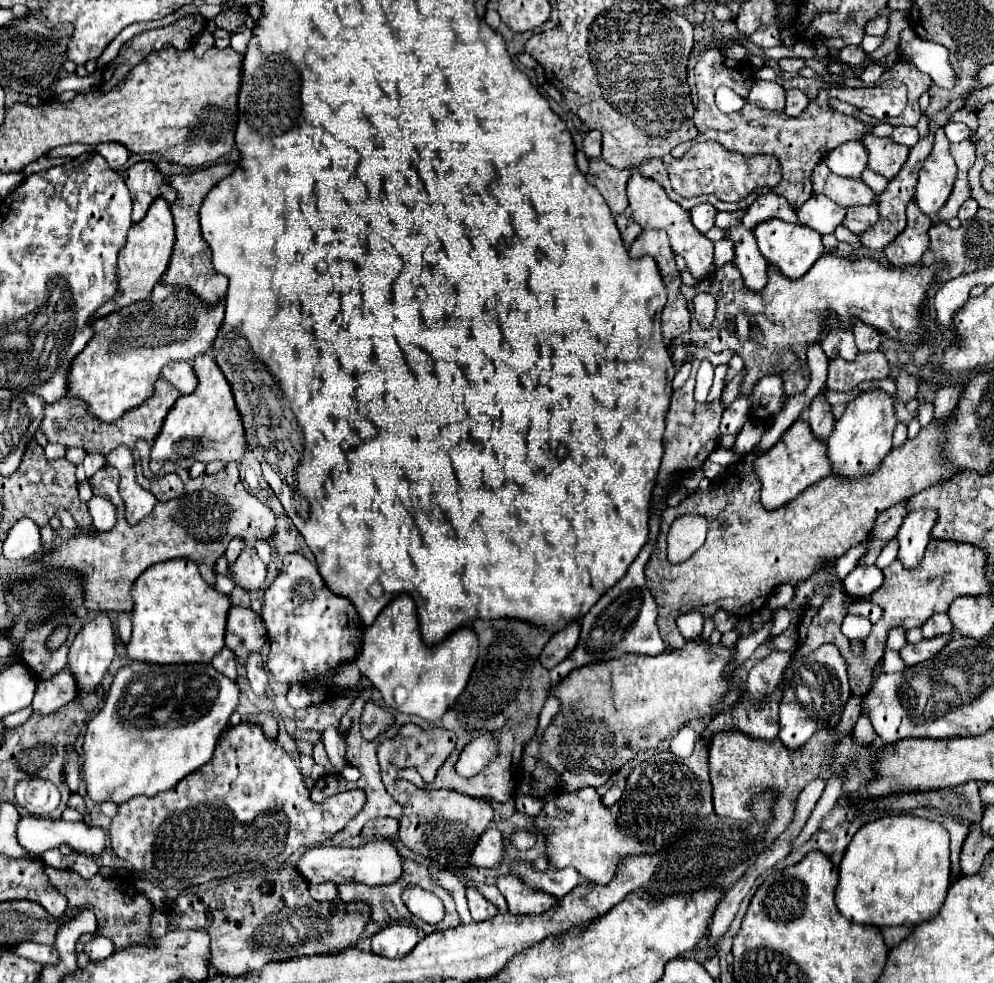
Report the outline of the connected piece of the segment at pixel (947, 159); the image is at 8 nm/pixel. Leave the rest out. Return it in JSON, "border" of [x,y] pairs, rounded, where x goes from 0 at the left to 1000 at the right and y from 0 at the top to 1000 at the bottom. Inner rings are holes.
{"border":[[[944,132],[940,151],[930,163],[924,179],[922,208],[934,220],[942,220],[942,216],[952,208],[962,183],[962,167],[954,155],[954,149],[956,144],[950,138],[950,132]]]}

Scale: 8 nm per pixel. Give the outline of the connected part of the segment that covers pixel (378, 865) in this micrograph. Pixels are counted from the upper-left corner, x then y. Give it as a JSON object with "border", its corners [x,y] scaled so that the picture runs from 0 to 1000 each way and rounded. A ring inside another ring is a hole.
{"border":[[[372,855],[362,861],[320,861],[310,865],[300,877],[300,887],[312,897],[312,899],[324,899],[324,897],[364,897],[370,901],[388,901],[398,897],[404,891],[406,885],[406,873],[396,859],[396,855]]]}

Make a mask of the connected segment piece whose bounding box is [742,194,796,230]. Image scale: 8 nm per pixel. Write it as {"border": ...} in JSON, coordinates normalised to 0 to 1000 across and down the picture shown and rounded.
{"border":[[[767,197],[751,214],[746,228],[753,234],[759,234],[759,230],[763,230],[765,226],[771,226],[771,224],[777,224],[777,222],[799,226],[799,220],[801,220],[801,216],[795,212],[791,201],[781,199],[781,197]]]}

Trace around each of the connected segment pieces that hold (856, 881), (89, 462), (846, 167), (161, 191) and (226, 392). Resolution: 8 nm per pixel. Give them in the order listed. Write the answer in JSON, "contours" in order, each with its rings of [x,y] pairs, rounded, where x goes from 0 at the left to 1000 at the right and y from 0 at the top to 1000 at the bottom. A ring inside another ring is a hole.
{"contours":[[[[889,830],[869,838],[857,852],[841,903],[843,926],[861,940],[924,942],[940,934],[956,901],[956,848],[934,832]]],[[[89,462],[85,468],[85,476],[87,476],[87,484],[91,486],[95,480],[99,480],[107,472],[107,467],[101,462]]],[[[865,142],[849,144],[847,149],[839,151],[835,157],[831,157],[829,167],[843,179],[853,181],[865,181],[867,173],[871,171],[871,153]]],[[[139,165],[131,169],[125,175],[124,182],[135,205],[135,216],[133,216],[135,226],[141,226],[147,220],[149,210],[159,199],[167,201],[167,205],[171,208],[179,199],[179,195],[171,189],[171,185],[163,179],[163,175],[155,165]]],[[[201,360],[195,366],[195,376],[199,383],[199,395],[193,401],[181,403],[167,423],[167,429],[153,452],[151,460],[151,478],[157,482],[165,468],[173,468],[183,476],[191,476],[195,470],[213,470],[213,468],[243,468],[247,460],[247,444],[243,425],[235,413],[235,401],[231,389],[219,376],[219,370],[211,360]]]]}

